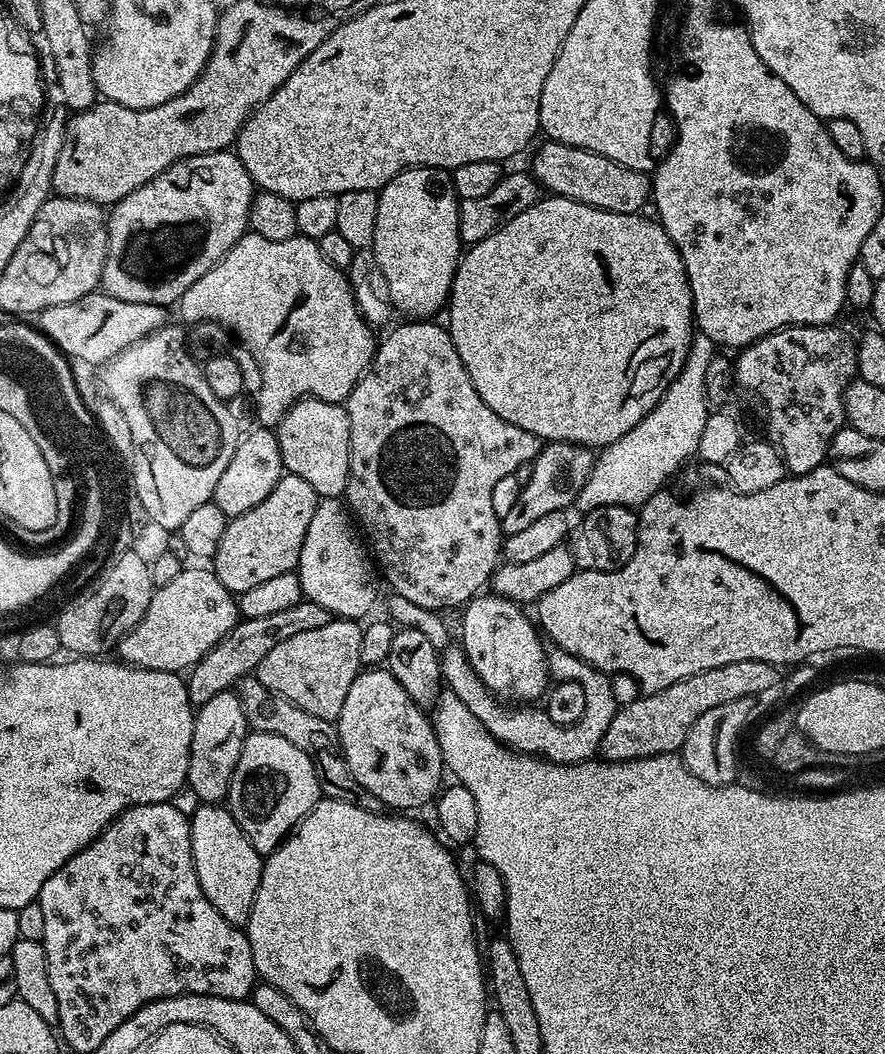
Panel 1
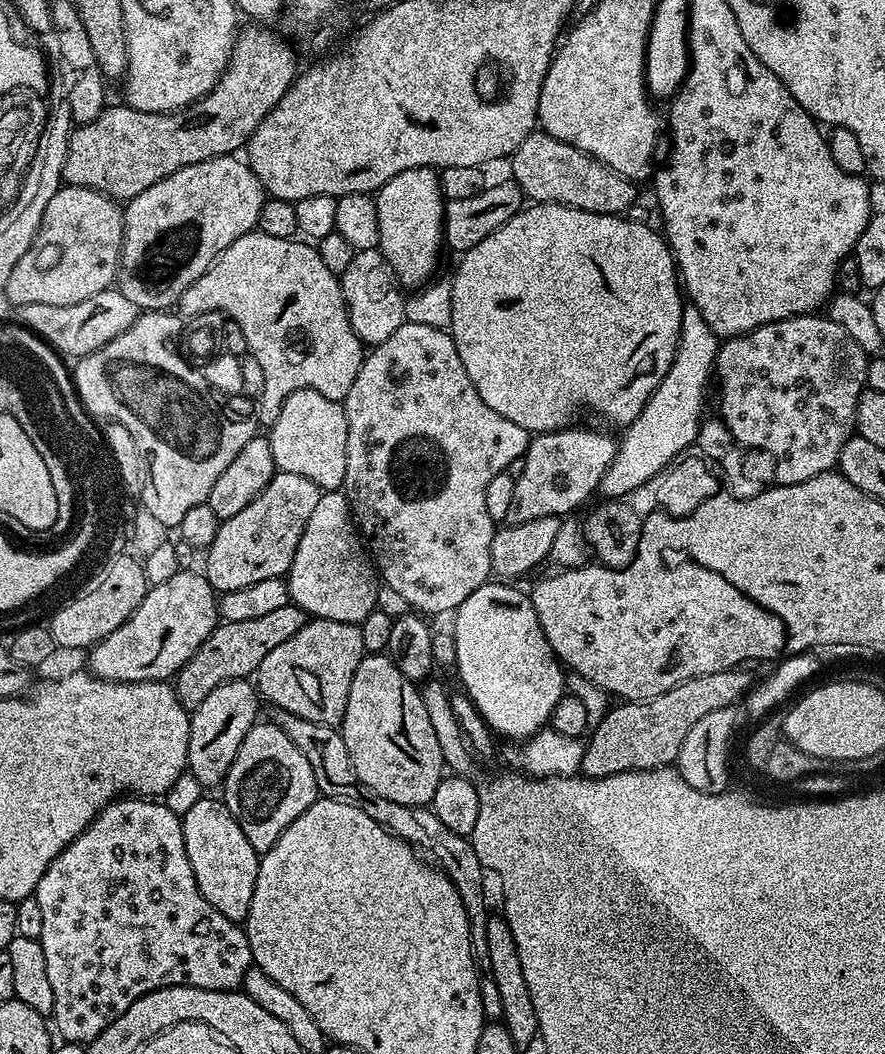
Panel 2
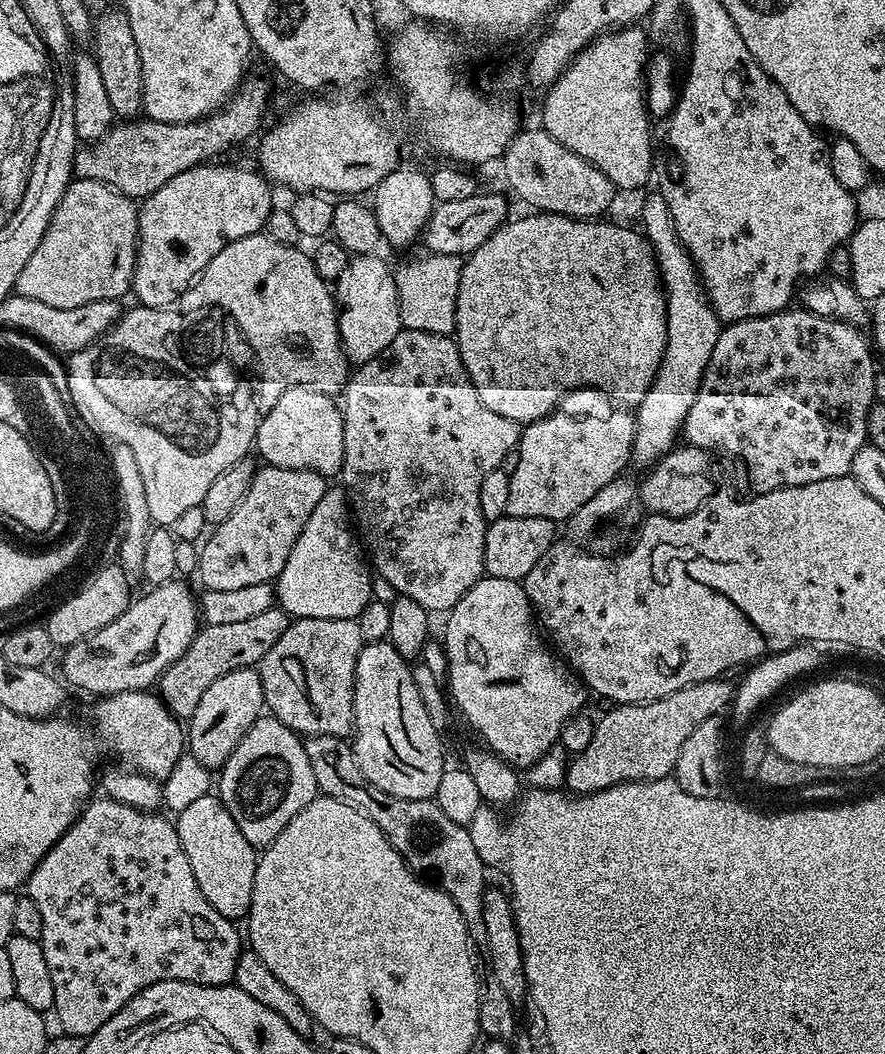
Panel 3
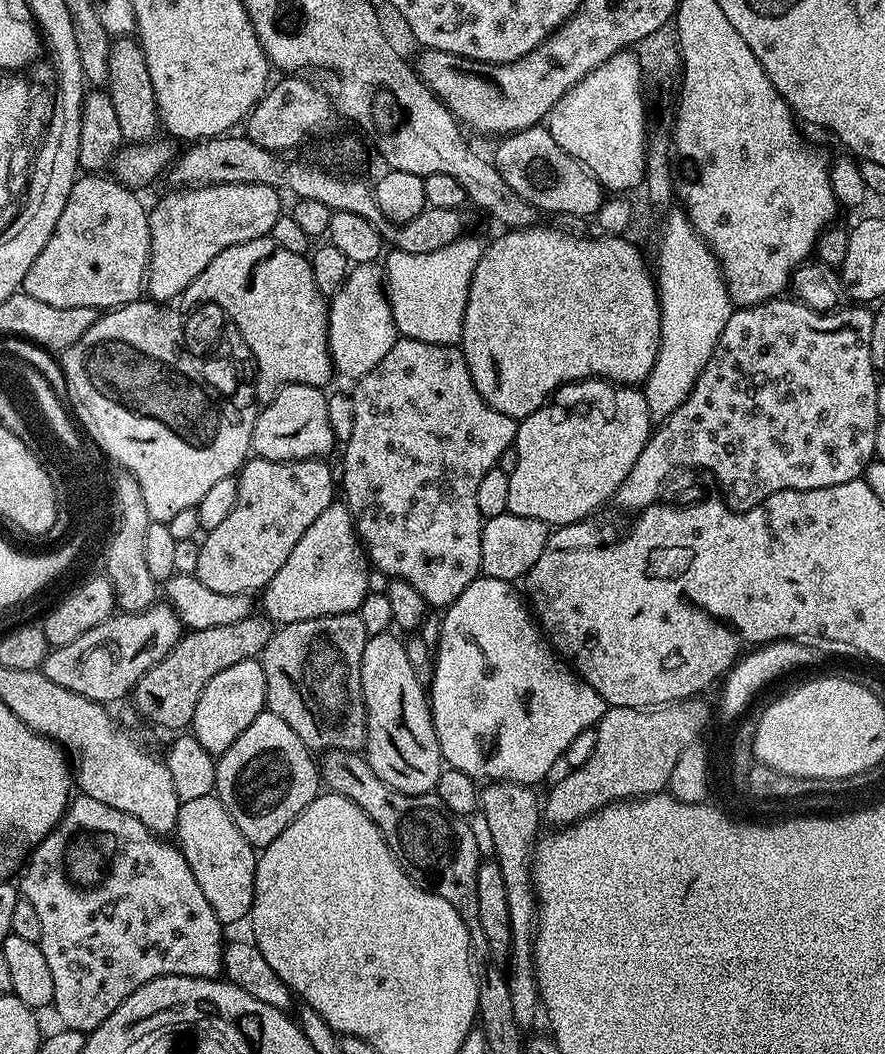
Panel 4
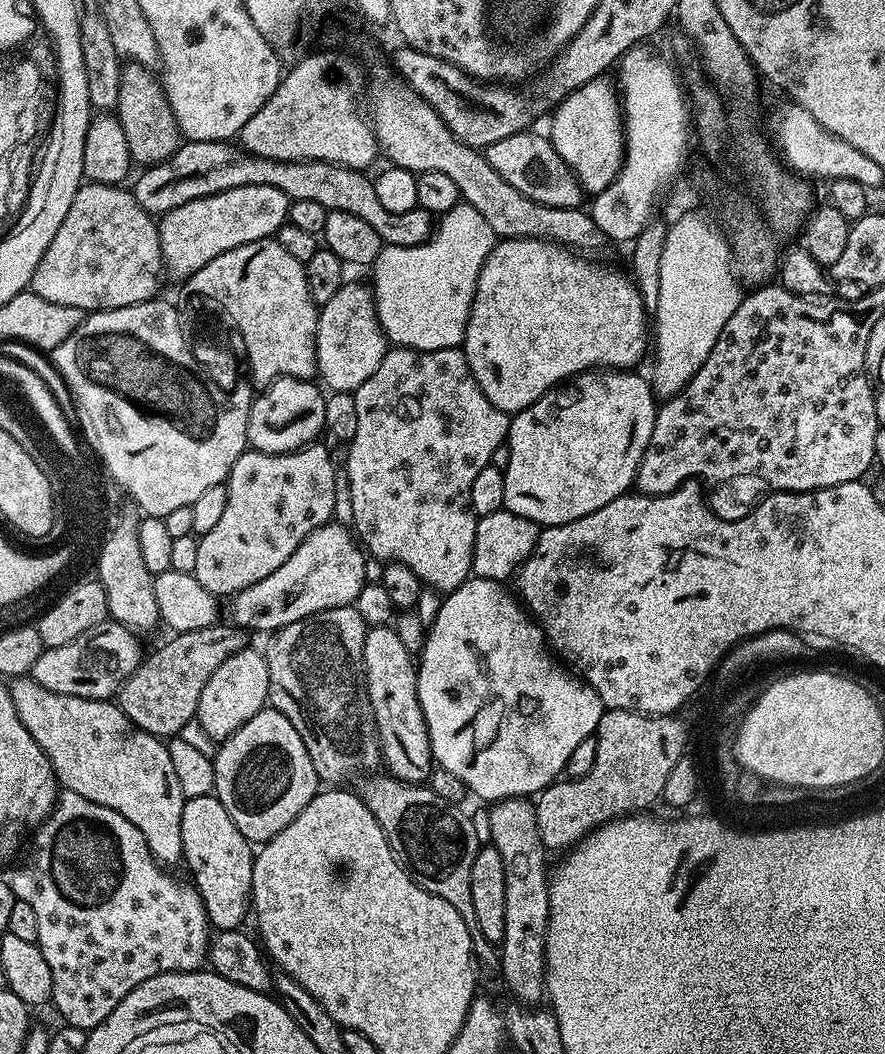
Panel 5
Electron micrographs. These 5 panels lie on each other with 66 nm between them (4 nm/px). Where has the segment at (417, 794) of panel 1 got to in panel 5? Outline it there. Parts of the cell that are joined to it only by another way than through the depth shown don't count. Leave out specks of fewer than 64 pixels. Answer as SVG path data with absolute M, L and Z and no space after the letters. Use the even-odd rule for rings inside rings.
M373 625L363 640L363 662L376 728L380 731L383 767L406 784L423 785L432 775L434 761L424 715L418 702L416 667L412 653L406 650L395 627Z

